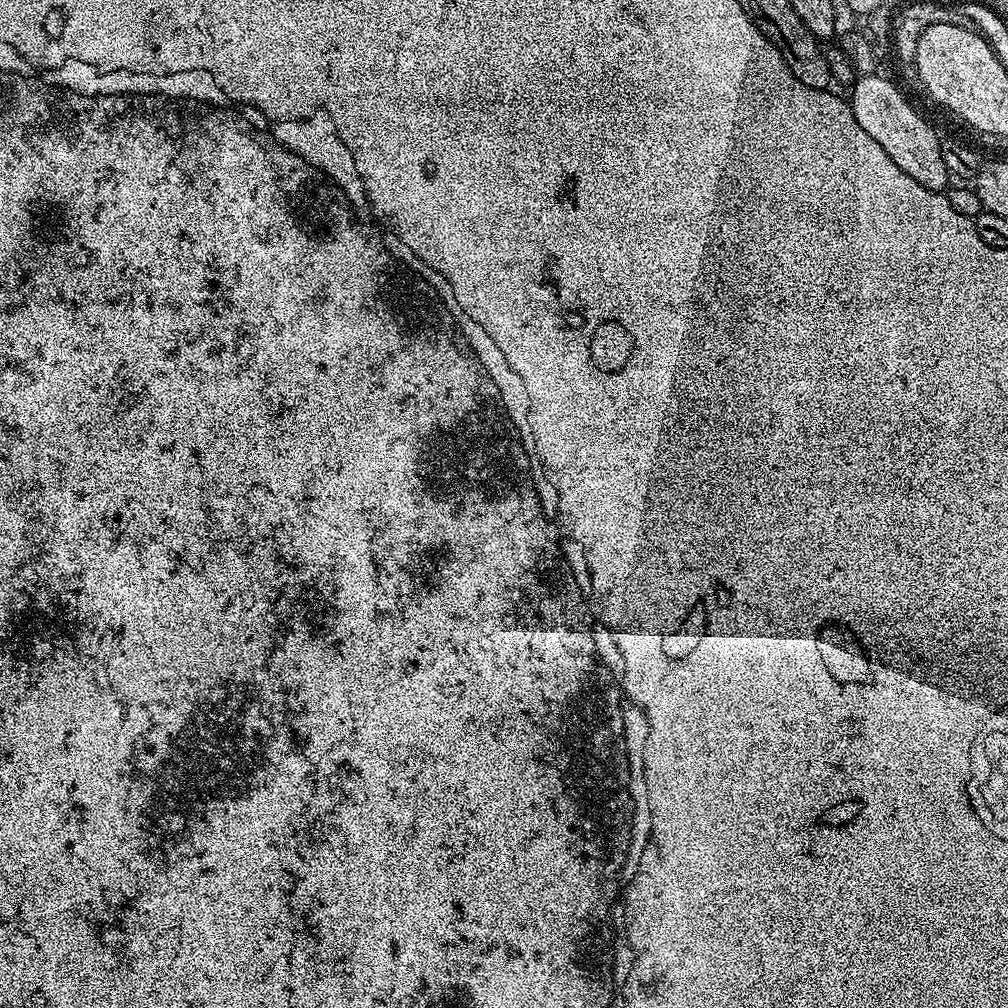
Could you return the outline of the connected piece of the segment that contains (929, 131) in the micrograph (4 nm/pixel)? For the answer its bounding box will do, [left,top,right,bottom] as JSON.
[850,74,950,192]

